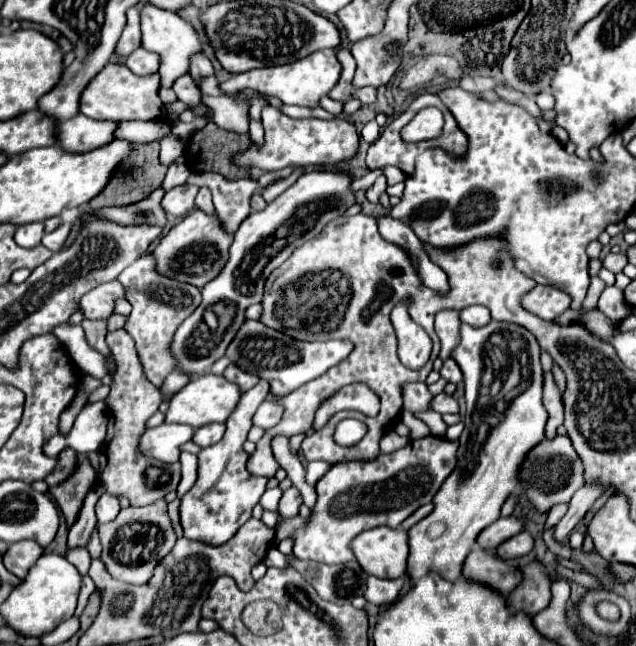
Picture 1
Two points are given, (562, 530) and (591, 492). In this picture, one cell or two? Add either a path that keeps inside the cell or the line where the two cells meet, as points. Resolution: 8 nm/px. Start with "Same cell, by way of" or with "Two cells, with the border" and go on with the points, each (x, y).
Same cell, by way of (579, 512)

